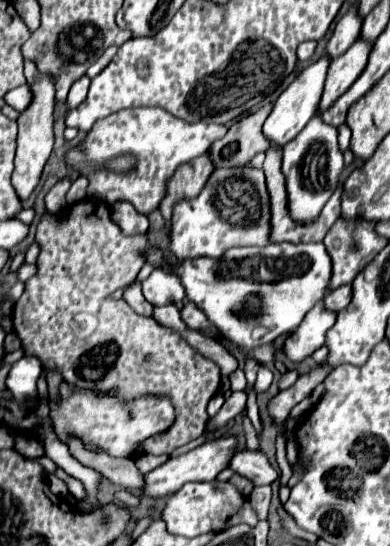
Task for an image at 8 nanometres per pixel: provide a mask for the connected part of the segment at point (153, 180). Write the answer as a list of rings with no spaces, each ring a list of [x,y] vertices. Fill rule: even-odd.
[[[132,108],[122,110],[106,120],[98,122],[94,130],[86,134],[82,144],[68,152],[70,168],[88,176],[88,196],[100,196],[104,202],[112,204],[116,200],[128,200],[140,214],[148,214],[158,208],[164,198],[164,184],[172,176],[172,170],[182,162],[188,162],[200,154],[206,154],[212,142],[220,140],[228,132],[228,126],[220,124],[188,124],[180,118],[174,118],[162,108]],[[130,152],[136,156],[136,170],[132,174],[108,174],[100,168],[92,170],[92,162],[100,164],[104,158]]]

